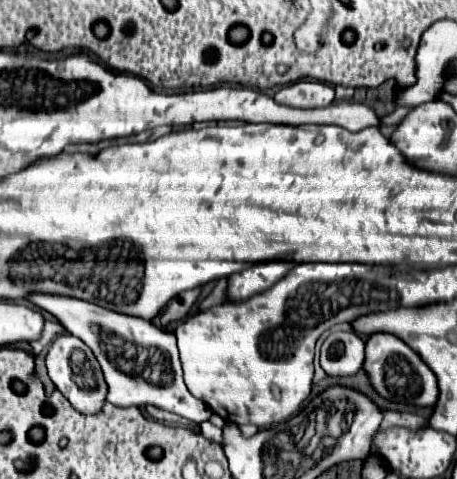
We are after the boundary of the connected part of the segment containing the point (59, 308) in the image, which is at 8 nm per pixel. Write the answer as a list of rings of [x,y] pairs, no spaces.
[[[30,292],[26,294],[26,300],[40,310],[50,312],[58,322],[70,330],[76,338],[80,338],[96,356],[100,362],[100,368],[104,372],[104,380],[108,384],[108,396],[106,400],[114,406],[158,406],[166,408],[170,412],[178,412],[180,416],[192,420],[192,422],[204,422],[212,416],[210,408],[206,410],[206,404],[202,404],[198,398],[194,398],[184,380],[182,380],[182,368],[178,360],[178,348],[176,348],[176,336],[156,328],[152,322],[118,314],[112,310],[106,310],[98,304],[90,304],[86,300],[76,300],[72,296],[60,296],[60,294],[48,294],[48,292]]]

